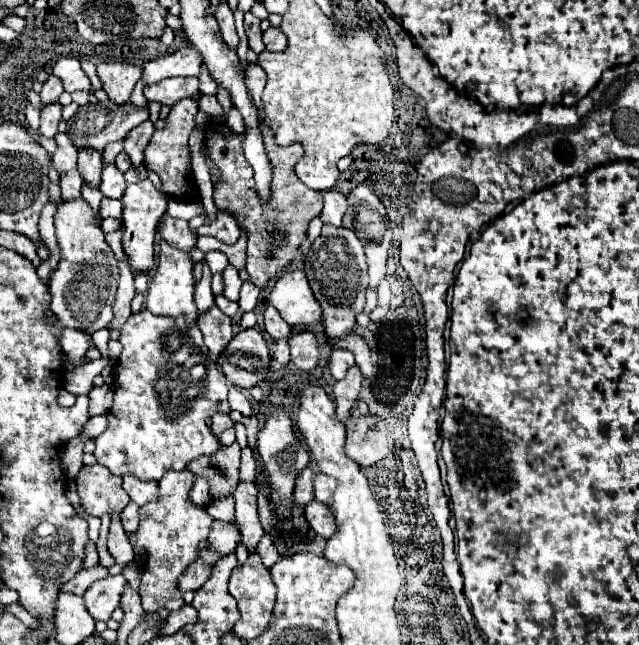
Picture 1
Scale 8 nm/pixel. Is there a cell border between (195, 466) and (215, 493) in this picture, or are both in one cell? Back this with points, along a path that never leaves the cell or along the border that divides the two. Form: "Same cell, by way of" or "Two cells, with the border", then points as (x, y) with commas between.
Same cell, by way of (215, 483)

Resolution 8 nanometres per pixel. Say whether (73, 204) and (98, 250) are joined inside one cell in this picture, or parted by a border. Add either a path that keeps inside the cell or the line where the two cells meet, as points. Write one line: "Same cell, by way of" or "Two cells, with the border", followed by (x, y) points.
Same cell, by way of (90, 238)

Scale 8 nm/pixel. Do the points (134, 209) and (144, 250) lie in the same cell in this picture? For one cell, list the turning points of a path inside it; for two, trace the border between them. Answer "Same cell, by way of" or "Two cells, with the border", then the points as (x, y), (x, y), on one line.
Same cell, by way of (141, 230)

